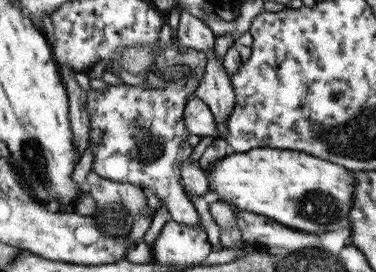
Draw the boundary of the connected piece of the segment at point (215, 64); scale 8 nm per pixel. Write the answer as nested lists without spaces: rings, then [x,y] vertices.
[[[215,49],[204,53],[207,57],[206,69],[197,90],[193,90],[190,99],[195,97],[205,101],[217,123],[217,136],[227,137],[227,117],[235,106],[235,91],[223,59],[215,55]]]

